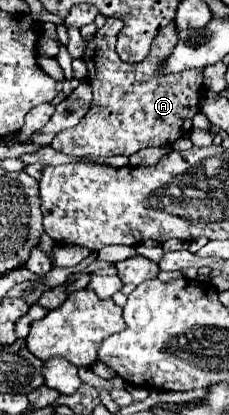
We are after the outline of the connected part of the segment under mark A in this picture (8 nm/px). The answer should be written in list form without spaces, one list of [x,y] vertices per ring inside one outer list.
[[[108,18],[96,36],[86,44],[84,62],[88,66],[88,82],[92,84],[94,100],[88,114],[78,126],[62,130],[54,136],[52,148],[68,156],[130,156],[144,148],[158,148],[176,142],[182,132],[192,128],[192,116],[198,112],[198,98],[202,96],[202,70],[188,70],[172,76],[156,76],[160,60],[176,46],[176,28],[166,26],[152,42],[150,54],[144,62],[124,64],[116,54],[116,36],[124,23]]]

